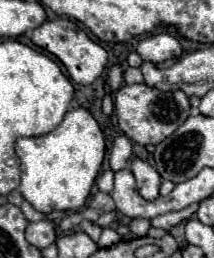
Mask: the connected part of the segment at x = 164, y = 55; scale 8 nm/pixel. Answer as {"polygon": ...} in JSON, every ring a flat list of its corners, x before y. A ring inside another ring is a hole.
{"polygon":[[155,34,155,36,149,36,149,38,139,42,137,54,145,62,159,64,159,62,165,62,165,60,179,58,181,56,181,44,171,34]]}

